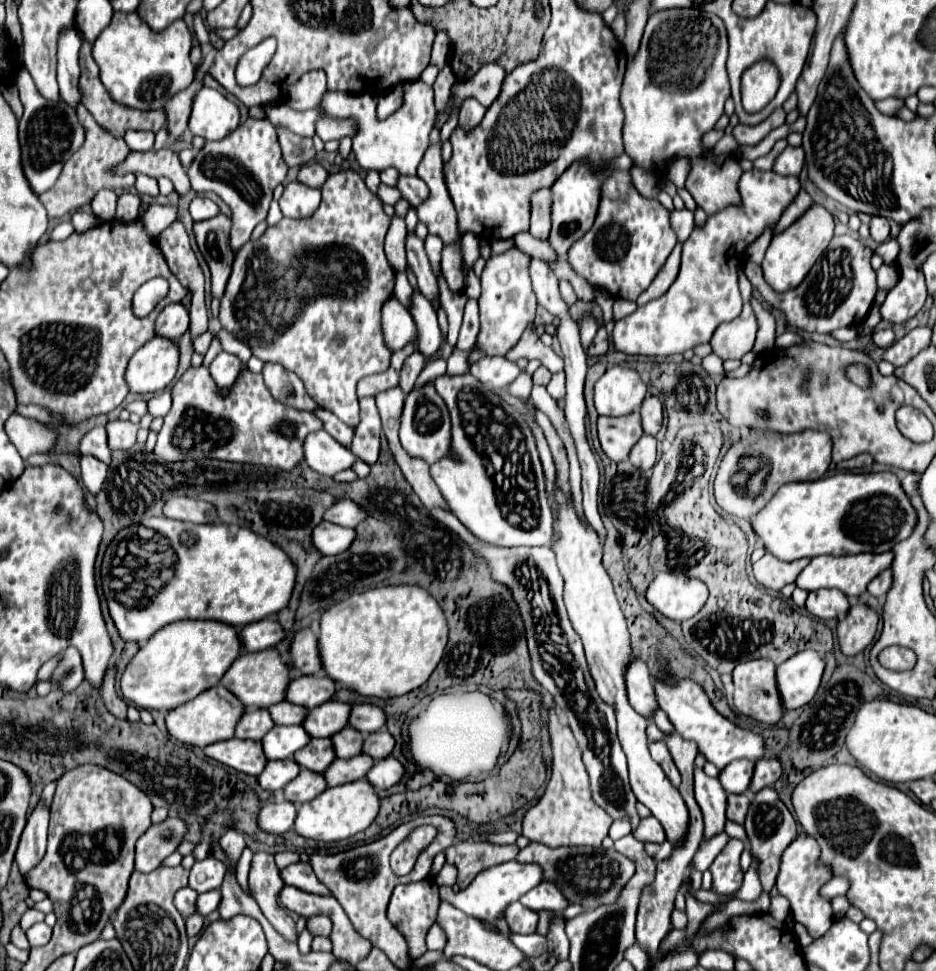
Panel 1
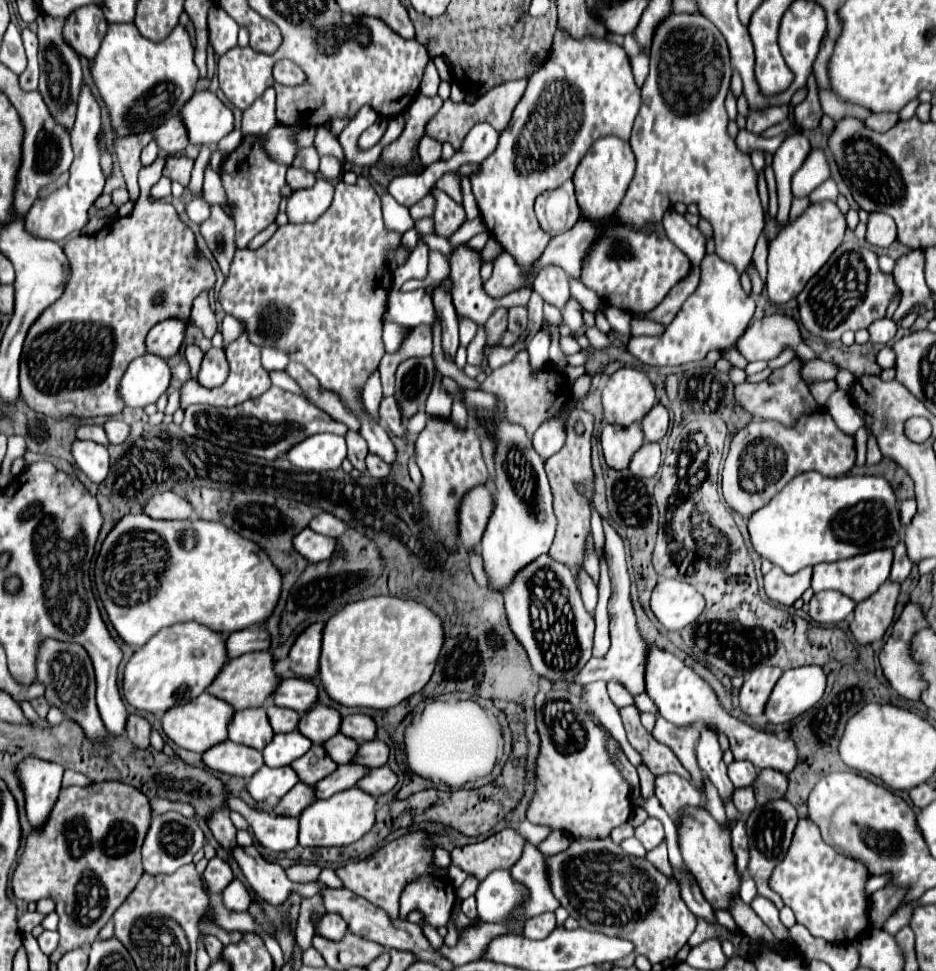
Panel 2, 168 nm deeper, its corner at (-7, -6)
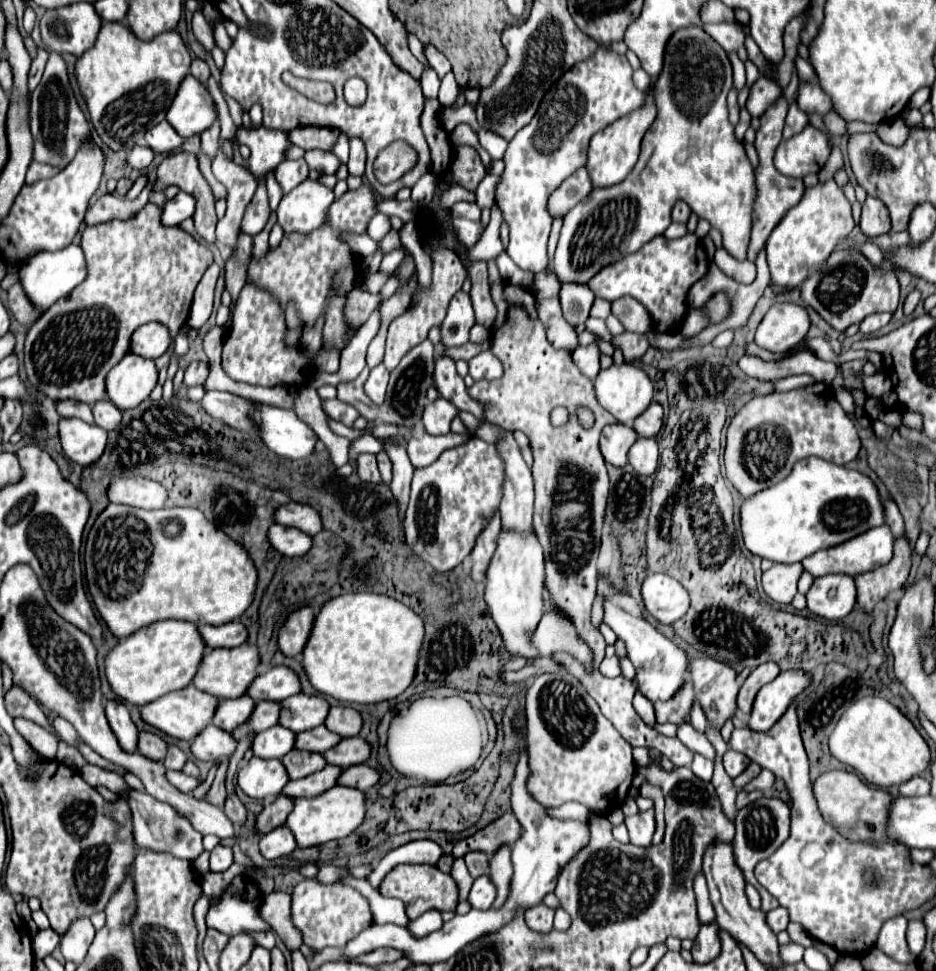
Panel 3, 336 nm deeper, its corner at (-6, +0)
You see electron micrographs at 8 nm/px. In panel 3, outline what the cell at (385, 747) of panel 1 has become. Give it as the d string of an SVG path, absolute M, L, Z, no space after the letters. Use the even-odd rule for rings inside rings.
M349 737L343 739L339 745L329 749L325 753L325 759L329 765L341 765L341 767L351 767L365 763L371 755L371 745L361 739L361 737Z

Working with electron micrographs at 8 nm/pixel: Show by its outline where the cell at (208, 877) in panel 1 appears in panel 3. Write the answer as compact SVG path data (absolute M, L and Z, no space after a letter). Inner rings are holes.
M217 845L211 851L211 871L225 871L231 865L233 865L233 851L231 851L231 847Z

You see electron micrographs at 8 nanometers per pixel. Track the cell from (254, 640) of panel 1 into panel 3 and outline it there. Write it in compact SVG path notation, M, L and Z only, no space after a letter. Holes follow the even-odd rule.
M231 621L225 625L199 625L199 633L203 635L209 649L217 647L239 647L247 643L249 633L241 621Z

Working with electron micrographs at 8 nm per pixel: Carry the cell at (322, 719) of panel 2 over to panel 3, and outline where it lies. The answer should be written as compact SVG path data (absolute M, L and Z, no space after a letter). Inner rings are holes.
M299 693L281 703L279 725L291 729L293 733L301 733L323 725L327 713L329 703L323 697L309 697L305 693Z

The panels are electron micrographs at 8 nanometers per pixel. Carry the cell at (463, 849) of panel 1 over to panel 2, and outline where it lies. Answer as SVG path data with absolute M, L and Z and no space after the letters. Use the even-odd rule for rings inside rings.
M508 827L480 843L456 847L450 853L450 857L452 863L468 875L484 879L488 873L496 869L510 869L520 859L522 849L524 839L520 837L520 833Z

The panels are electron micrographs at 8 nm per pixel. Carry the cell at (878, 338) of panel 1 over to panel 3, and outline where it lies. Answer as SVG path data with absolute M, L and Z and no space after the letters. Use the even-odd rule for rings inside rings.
M873 313L873 315L865 317L859 327L861 327L861 333L871 335L871 333L879 331L881 327L885 327L889 321L891 321L891 313Z

